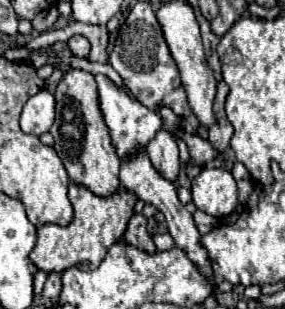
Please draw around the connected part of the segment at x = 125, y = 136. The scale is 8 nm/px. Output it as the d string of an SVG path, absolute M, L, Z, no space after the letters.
M95 79L95 83L99 91L99 109L101 109L101 115L105 117L105 125L109 129L109 135L119 159L123 161L123 159L135 157L141 149L147 147L147 143L161 129L159 113L147 109L143 103L139 103L133 95L129 95L123 87L115 85L111 79Z

